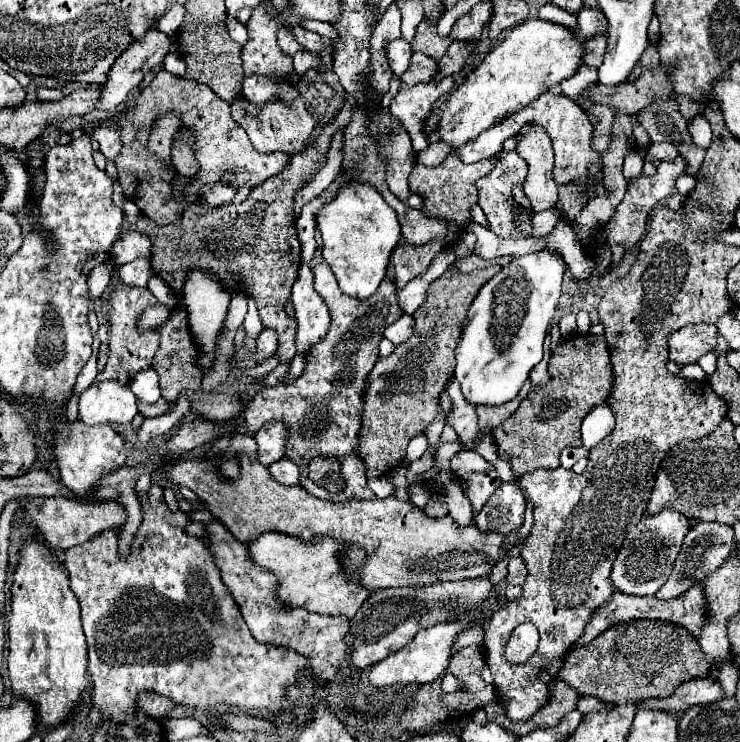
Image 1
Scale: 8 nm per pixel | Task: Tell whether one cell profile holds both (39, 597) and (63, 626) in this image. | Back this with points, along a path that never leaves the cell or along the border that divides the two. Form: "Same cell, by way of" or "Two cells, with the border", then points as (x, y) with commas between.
Same cell, by way of (53, 610)

